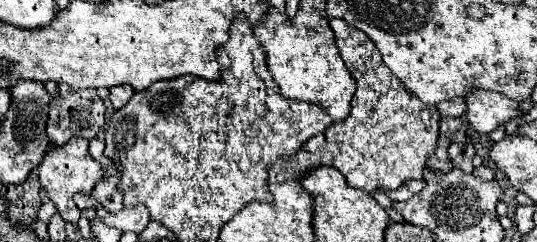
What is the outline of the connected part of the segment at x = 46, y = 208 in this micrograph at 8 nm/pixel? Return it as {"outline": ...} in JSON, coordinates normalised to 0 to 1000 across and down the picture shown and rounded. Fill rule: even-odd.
{"outline":[[[82,798],[82,806],[74,806],[74,814],[78,843],[71,868],[69,897],[73,909],[88,926],[95,905],[95,893],[102,884],[102,839],[88,814],[86,798]]]}

